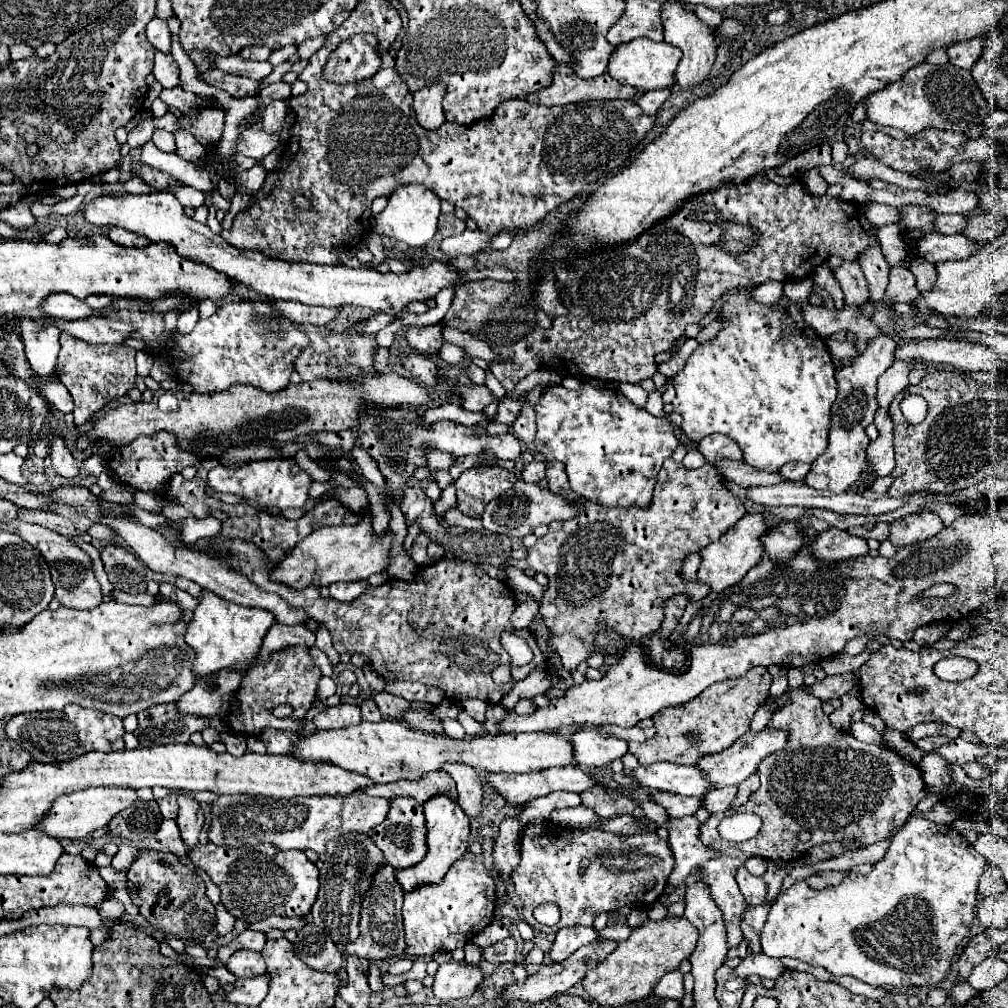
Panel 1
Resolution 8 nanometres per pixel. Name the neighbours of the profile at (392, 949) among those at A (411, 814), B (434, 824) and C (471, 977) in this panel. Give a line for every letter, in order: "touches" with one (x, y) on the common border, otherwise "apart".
A: touches (390, 865)
B: touches (398, 882)
C: apart

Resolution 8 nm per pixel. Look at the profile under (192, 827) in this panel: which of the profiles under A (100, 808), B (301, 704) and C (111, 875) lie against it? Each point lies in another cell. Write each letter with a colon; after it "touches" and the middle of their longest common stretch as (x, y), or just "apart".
A: apart
B: apart
C: apart

